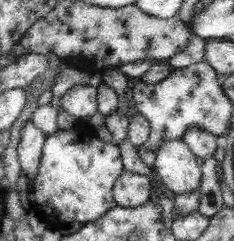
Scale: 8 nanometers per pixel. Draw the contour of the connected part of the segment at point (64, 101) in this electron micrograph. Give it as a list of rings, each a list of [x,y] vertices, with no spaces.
[[[73,85],[61,98],[60,107],[80,122],[98,112],[98,87],[90,85]]]

